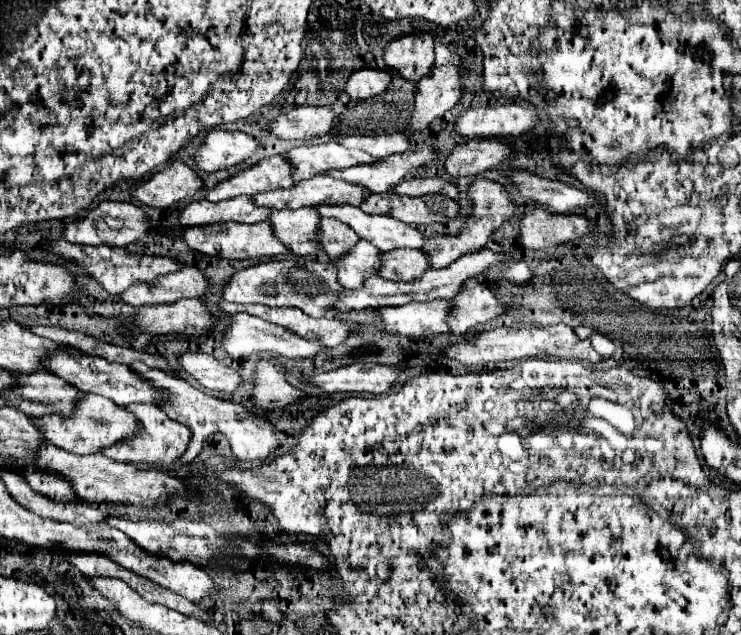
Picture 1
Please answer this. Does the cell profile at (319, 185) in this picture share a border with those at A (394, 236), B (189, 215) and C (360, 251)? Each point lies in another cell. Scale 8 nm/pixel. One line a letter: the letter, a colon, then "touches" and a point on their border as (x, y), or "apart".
A: touches (338, 205)
B: touches (260, 205)
C: apart

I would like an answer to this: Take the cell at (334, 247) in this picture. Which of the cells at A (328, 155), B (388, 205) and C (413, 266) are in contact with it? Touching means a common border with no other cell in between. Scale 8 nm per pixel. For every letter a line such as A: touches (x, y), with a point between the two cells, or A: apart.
A: apart
B: apart
C: apart

